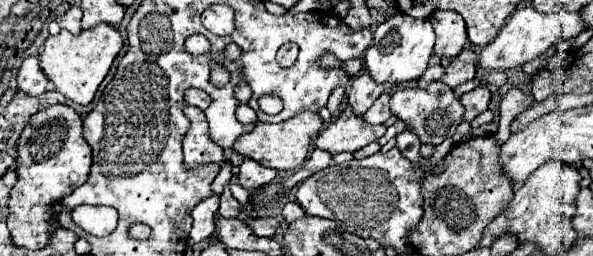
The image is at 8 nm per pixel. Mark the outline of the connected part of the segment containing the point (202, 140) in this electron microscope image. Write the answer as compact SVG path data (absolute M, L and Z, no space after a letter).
M185 106L183 112L191 120L191 128L183 140L183 156L187 168L209 162L223 164L225 162L223 150L209 136L209 124L205 120L205 112L197 110L195 106Z

